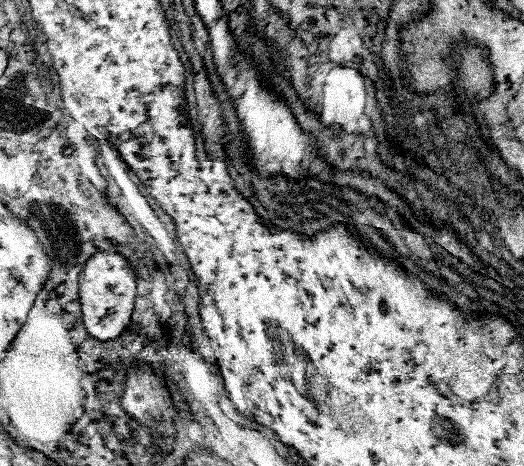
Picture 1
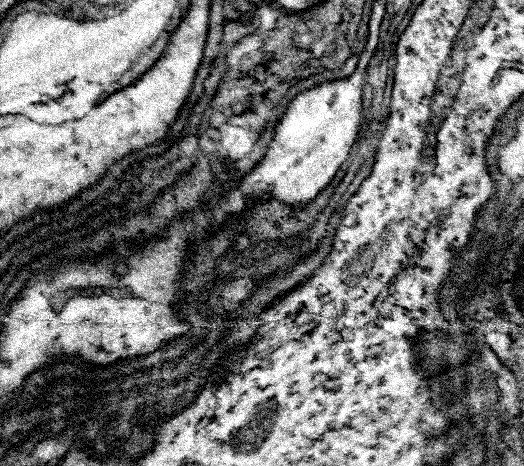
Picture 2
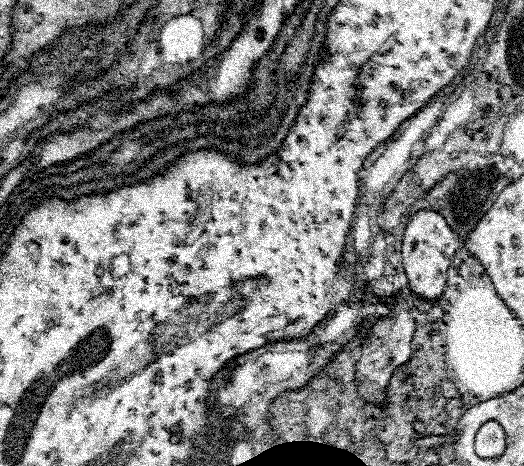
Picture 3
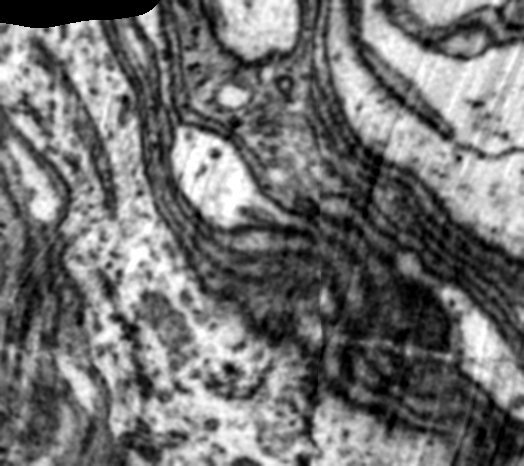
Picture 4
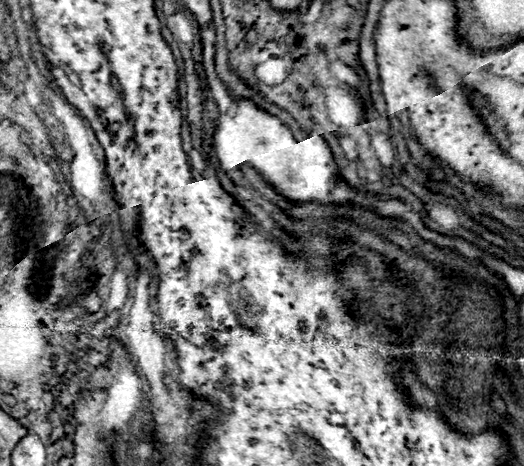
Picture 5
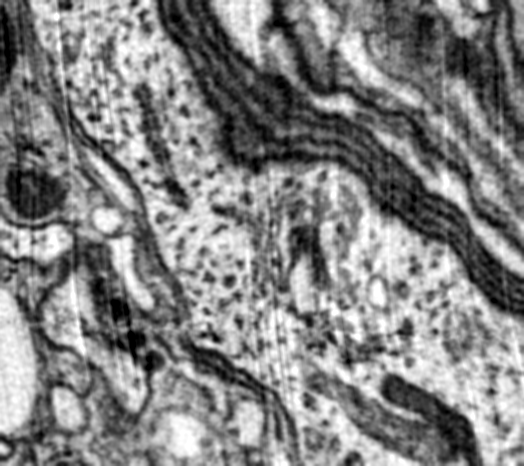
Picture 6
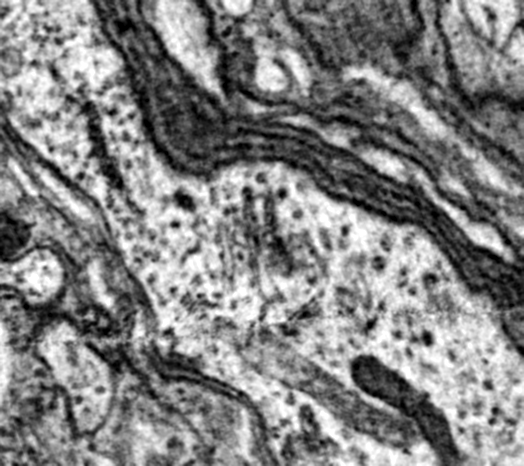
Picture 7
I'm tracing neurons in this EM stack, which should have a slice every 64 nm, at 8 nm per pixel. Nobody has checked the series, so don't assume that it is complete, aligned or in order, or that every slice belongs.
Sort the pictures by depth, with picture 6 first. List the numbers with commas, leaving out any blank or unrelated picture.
6, 7, 3, 1, 5, 4, 2

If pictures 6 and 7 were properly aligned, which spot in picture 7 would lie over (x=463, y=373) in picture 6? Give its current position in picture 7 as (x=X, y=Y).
(x=435, y=352)

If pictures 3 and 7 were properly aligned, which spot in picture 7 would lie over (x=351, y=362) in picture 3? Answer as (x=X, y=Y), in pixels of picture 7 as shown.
(x=112, y=392)

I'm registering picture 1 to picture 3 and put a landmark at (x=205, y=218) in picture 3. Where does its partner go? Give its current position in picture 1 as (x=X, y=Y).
(x=343, y=284)

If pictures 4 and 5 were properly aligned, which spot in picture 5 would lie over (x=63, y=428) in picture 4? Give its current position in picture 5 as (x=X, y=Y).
(x=119, y=384)

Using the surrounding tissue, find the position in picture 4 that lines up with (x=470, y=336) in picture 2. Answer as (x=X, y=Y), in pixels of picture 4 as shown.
(x=32, y=364)

